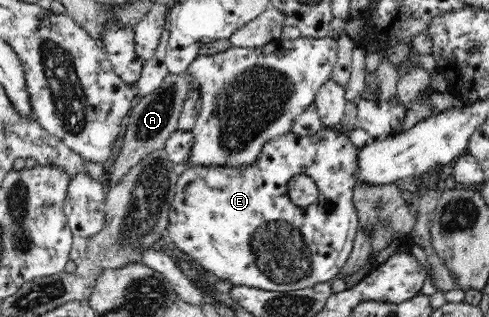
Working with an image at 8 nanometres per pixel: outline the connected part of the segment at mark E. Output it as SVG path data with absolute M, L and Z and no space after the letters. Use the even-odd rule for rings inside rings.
M323 127L314 135L300 137L295 133L286 133L268 141L262 149L260 157L256 159L256 163L252 163L250 167L190 167L184 173L179 174L176 183L176 191L171 209L168 214L167 229L172 241L178 246L180 251L184 251L196 261L196 266L202 269L213 279L226 280L233 283L234 286L248 286L273 292L287 292L297 289L308 289L332 279L342 267L346 265L348 257L350 257L353 249L354 239L359 230L358 214L356 206L354 206L353 189L359 184L357 179L358 171L358 153L359 149L352 145L348 133L342 128ZM296 175L306 175L310 177L318 188L317 200L308 205L308 207L298 207L292 203L288 195L288 181Z

